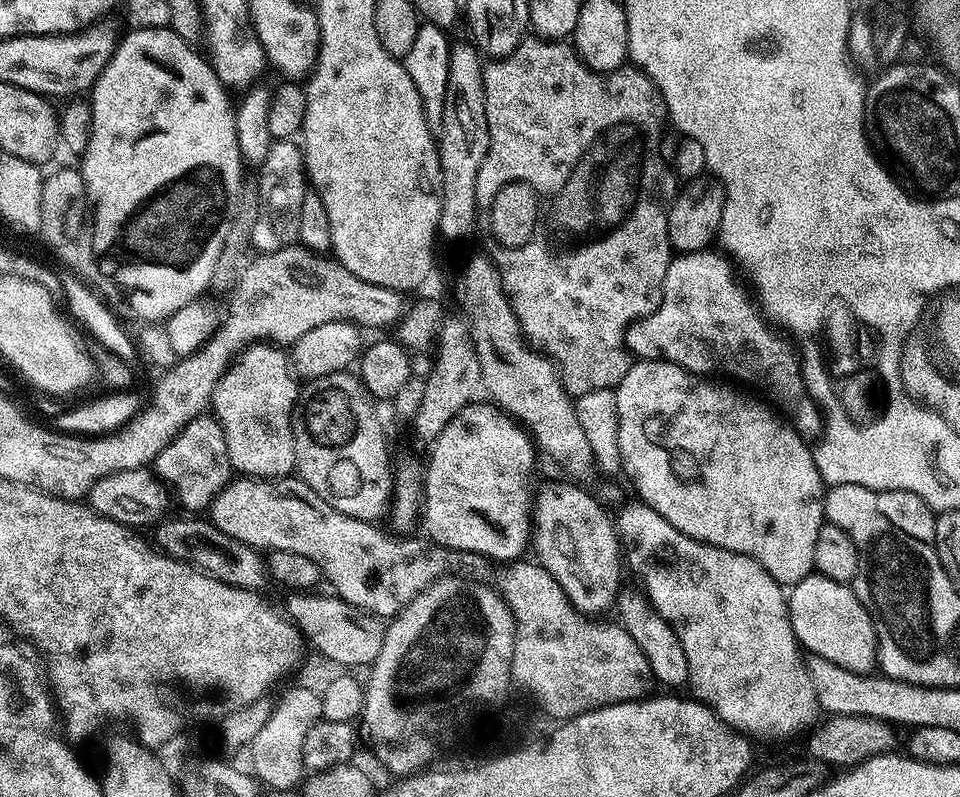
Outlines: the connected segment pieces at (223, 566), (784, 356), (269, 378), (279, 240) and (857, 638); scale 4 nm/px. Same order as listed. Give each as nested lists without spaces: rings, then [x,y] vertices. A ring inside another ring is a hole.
[[[188,519],[192,520],[168,520],[157,526],[154,544],[163,555],[172,556],[175,560],[180,560],[183,564],[188,564],[235,588],[260,590],[263,589],[264,583],[269,583],[265,557],[257,549],[222,534],[222,530],[218,530],[207,519]]]
[[[712,251],[682,252],[673,258],[666,270],[658,310],[635,320],[624,335],[629,353],[642,360],[668,360],[705,378],[733,376],[741,380],[736,381],[741,385],[756,384],[755,391],[773,409],[783,413],[801,436],[811,438],[819,432],[821,435],[826,420],[820,405],[808,392],[801,357],[794,348],[792,353],[791,346],[769,323],[757,301],[748,297],[732,269],[733,261],[723,251]]]
[[[271,342],[248,345],[222,374],[212,391],[210,408],[222,426],[228,457],[237,473],[261,480],[293,475],[296,455],[292,422],[298,407],[296,384],[298,380],[289,353]]]
[[[295,139],[277,140],[270,146],[264,161],[258,166],[260,181],[260,213],[254,222],[252,248],[257,253],[277,252],[289,247],[298,234],[298,217],[302,215],[302,198],[306,195],[304,153]]]
[[[813,574],[802,578],[797,584],[791,585],[787,593],[788,617],[796,635],[799,647],[811,655],[821,656],[851,672],[868,674],[877,667],[876,662],[876,631],[872,625],[872,615],[864,609],[864,601],[846,584],[839,584],[830,578]]]

